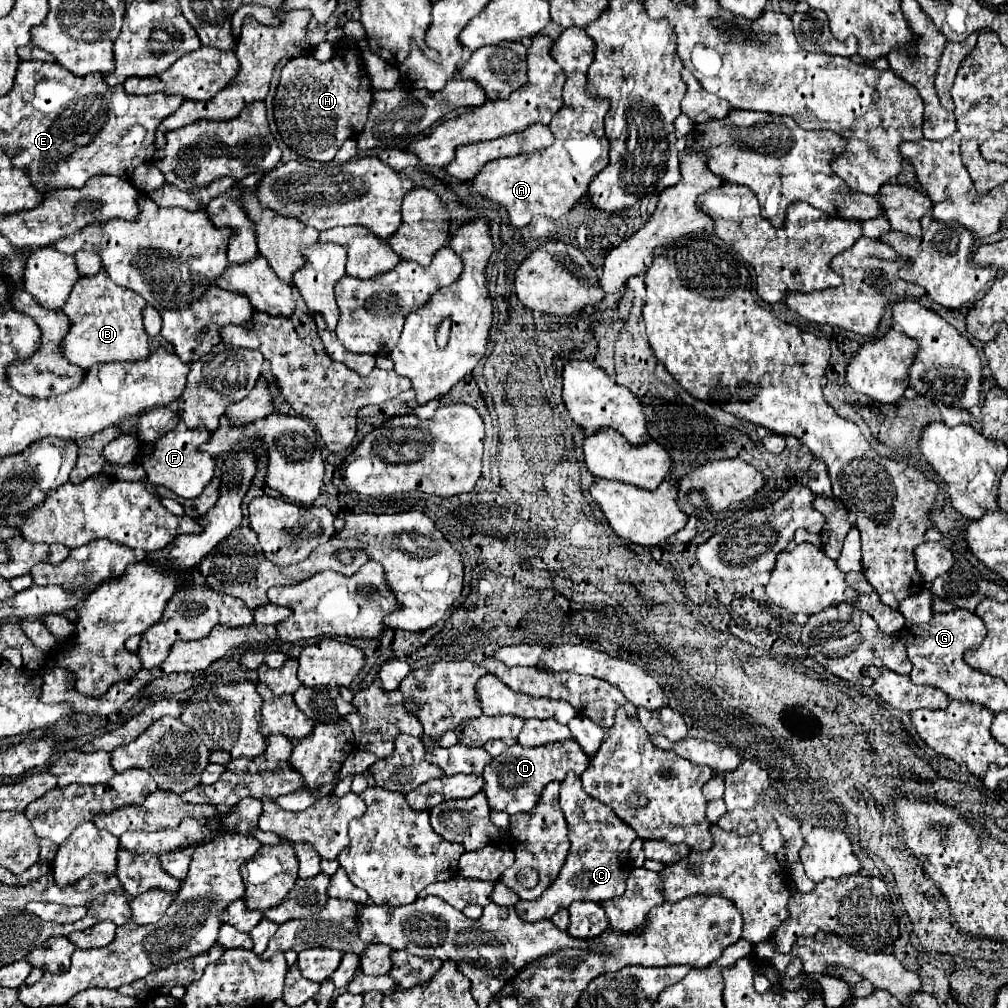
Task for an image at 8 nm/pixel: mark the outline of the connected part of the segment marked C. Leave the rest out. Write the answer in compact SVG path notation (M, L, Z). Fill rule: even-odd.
M569 771L567 779L561 783L559 803L567 819L571 849L559 877L545 891L545 895L541 895L541 899L519 901L515 905L517 915L529 923L551 919L561 907L569 907L577 899L601 903L605 899L621 897L625 893L629 871L633 869L633 863L629 861L629 847L637 839L637 833L623 819L619 819L609 805L585 795L581 779L573 771Z

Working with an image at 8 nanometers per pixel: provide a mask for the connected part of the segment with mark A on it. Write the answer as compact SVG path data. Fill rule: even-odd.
M569 27L555 41L553 57L567 75L563 87L565 105L549 123L555 143L533 153L491 161L471 181L471 191L503 207L511 215L513 227L525 227L537 215L553 219L563 217L587 195L593 177L609 163L609 141L603 131L609 99L599 99L587 93L587 69L593 59L593 41L585 35L585 29Z

